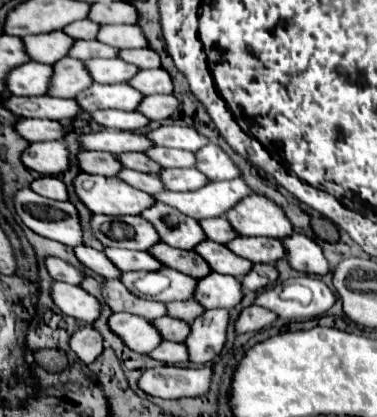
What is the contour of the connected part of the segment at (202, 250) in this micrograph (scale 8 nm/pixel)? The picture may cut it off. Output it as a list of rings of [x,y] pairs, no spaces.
[[[213,240],[199,242],[199,246],[195,246],[195,252],[205,258],[205,262],[211,266],[211,270],[215,270],[219,274],[231,274],[239,280],[247,274],[247,270],[253,268],[253,262],[233,254],[225,244],[219,244]]]

